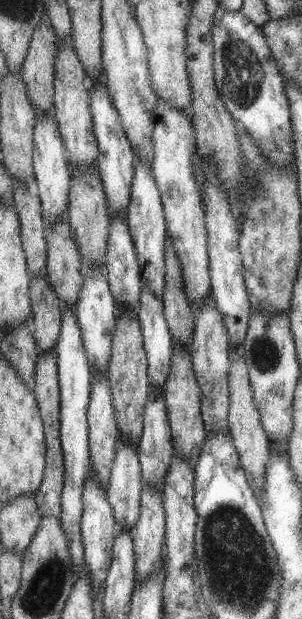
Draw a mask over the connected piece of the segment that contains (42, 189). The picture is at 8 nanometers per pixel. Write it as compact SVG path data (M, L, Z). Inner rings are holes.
M50 109L47 114L38 117L33 131L33 172L34 190L37 196L42 199L42 212L44 220L49 219L48 227L55 224L61 218L61 211L65 211L67 203L67 189L70 189L69 171L65 165L63 157L64 143L61 139L57 122L54 120L54 109Z

